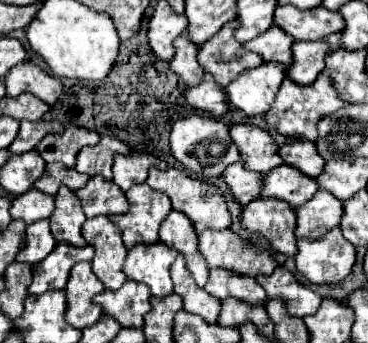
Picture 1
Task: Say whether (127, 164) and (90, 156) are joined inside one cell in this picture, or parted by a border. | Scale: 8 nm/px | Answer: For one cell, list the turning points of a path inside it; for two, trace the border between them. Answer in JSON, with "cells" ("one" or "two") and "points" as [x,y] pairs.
{"cells":"two","points":[[113,180],[112,168],[116,156],[120,154],[131,154],[133,151]]}

